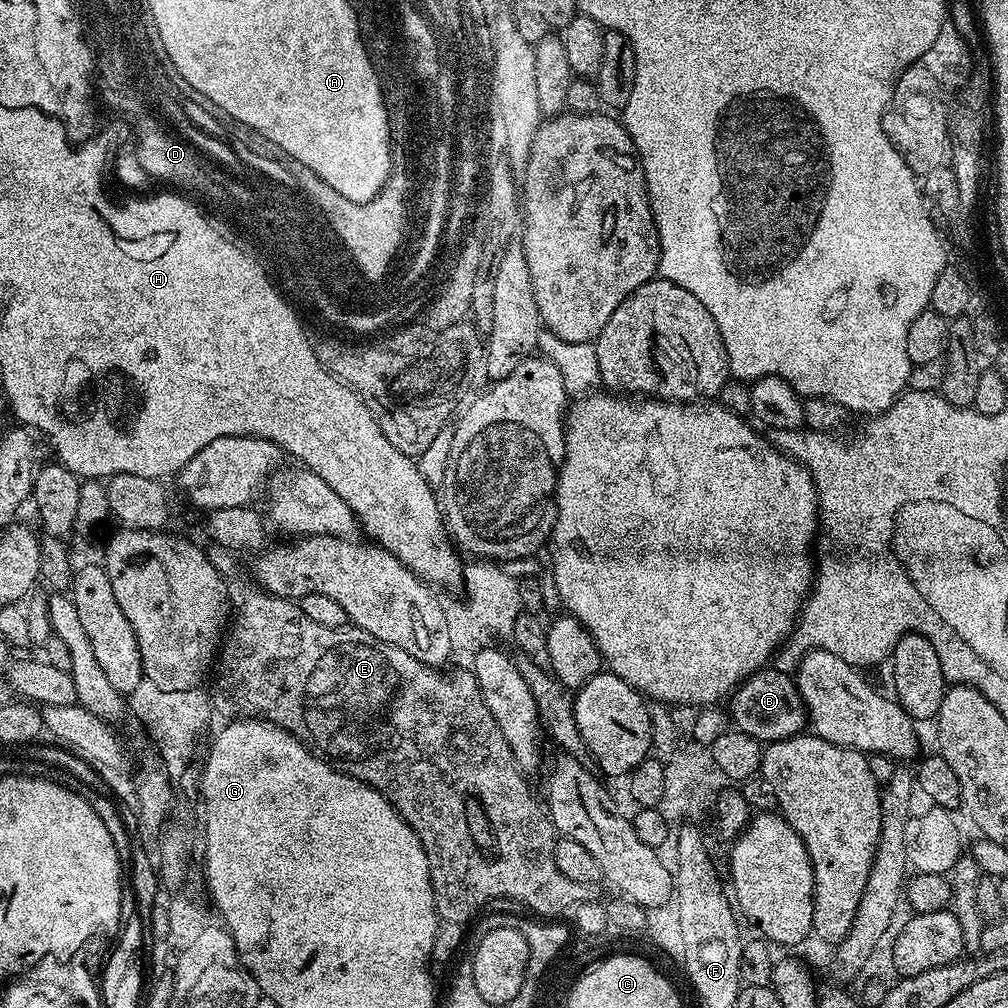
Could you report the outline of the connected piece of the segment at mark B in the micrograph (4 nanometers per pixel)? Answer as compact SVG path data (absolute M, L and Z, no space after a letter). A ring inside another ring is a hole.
M765 666L759 672L753 672L731 693L731 700L731 723L739 731L761 742L799 736L809 723L807 706L800 696L799 686L795 679L787 672L779 672L774 666Z

